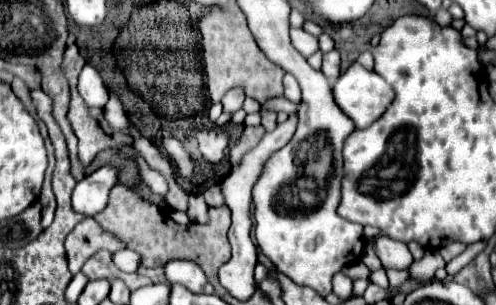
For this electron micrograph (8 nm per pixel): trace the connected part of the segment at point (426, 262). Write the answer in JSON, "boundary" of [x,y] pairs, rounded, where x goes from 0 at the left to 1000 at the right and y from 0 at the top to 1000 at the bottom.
{"boundary":[[[861,820],[857,839],[849,852],[841,852],[841,859],[833,859],[833,872],[825,879],[825,911],[837,911],[857,938],[857,931],[865,931],[873,918],[877,885],[893,879],[893,872],[897,872],[893,846],[881,826]]]}

